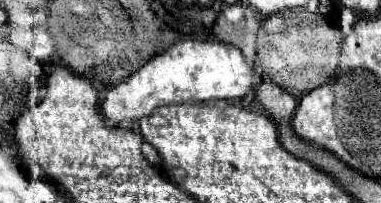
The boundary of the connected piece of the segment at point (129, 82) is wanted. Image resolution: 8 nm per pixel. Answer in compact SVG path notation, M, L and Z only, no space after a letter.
M179 41L165 53L155 55L139 71L125 81L109 87L101 111L106 121L114 126L131 119L139 121L149 117L153 109L161 105L177 103L201 103L211 99L241 99L253 87L253 71L245 63L243 53L237 47L219 41Z

